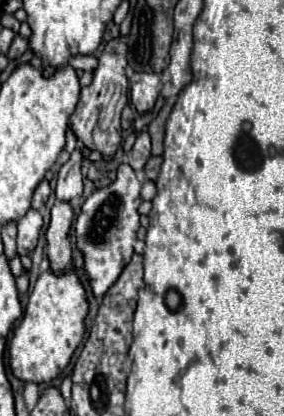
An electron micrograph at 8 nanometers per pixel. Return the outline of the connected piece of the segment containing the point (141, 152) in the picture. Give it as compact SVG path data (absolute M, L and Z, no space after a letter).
M141 132L135 140L135 146L131 148L131 152L127 154L127 164L133 170L143 170L147 158L151 156L151 138L147 132Z

